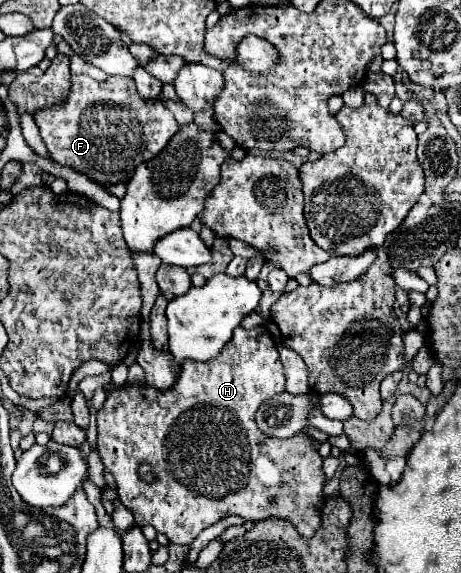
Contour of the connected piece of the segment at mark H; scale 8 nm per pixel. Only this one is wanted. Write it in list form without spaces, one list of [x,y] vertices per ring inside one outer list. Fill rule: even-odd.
[[[240,326],[214,360],[206,364],[186,360],[172,388],[160,392],[148,384],[124,384],[112,392],[98,410],[98,450],[106,470],[116,478],[120,502],[132,510],[136,524],[152,524],[160,534],[166,534],[172,544],[192,544],[204,528],[230,514],[250,522],[270,516],[288,518],[304,538],[314,536],[320,528],[322,486],[326,480],[320,454],[314,450],[306,432],[276,440],[260,432],[254,420],[258,406],[284,390],[284,368],[268,330],[264,326],[252,330]],[[140,462],[150,462],[158,474],[156,482],[146,484],[138,478],[136,470]]]

